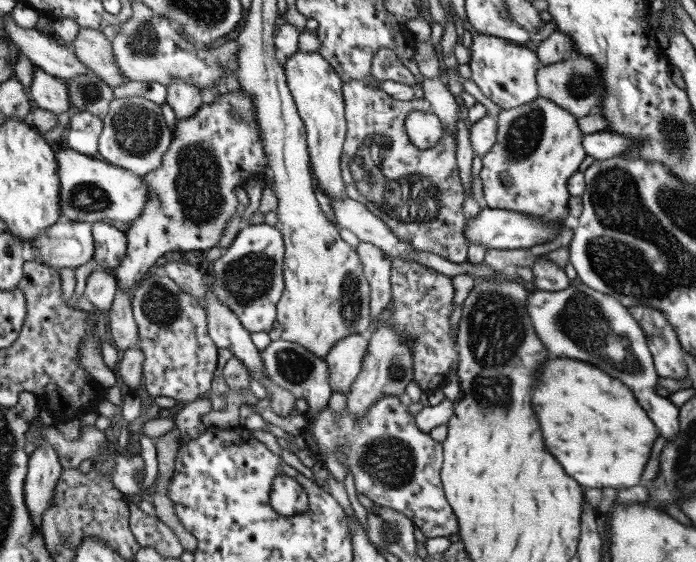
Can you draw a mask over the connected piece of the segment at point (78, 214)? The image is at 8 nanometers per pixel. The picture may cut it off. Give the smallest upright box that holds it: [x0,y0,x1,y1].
[55,143,152,233]

